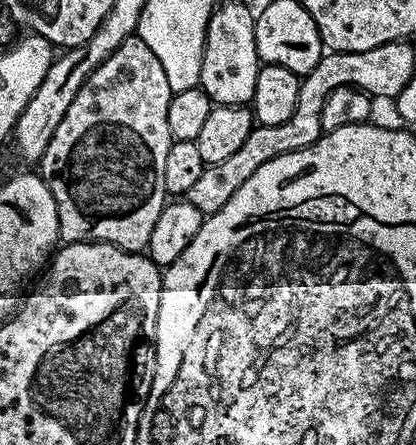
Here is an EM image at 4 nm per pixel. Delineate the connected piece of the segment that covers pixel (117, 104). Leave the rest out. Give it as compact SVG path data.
M137 37L126 39L84 81L64 121L56 125L40 164L40 174L56 201L58 238L68 243L110 243L125 251L145 252L156 217L168 202L164 164L171 145L168 105L172 92L156 53Z

